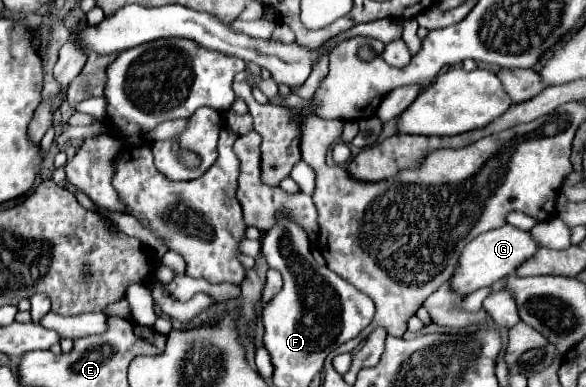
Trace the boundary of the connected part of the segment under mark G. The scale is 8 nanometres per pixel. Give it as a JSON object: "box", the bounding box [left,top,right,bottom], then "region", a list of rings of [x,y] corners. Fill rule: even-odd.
{"box":[452,225,540,295],"region":[[[502,225],[498,229],[486,231],[482,235],[478,235],[474,241],[470,241],[470,245],[466,245],[466,251],[462,251],[462,261],[454,273],[452,279],[452,289],[458,295],[470,295],[476,289],[494,285],[496,281],[500,281],[502,277],[508,277],[512,273],[516,273],[516,269],[528,261],[530,257],[536,255],[536,251],[540,249],[538,241],[532,237],[530,231],[522,231],[516,229],[512,225]]]}

